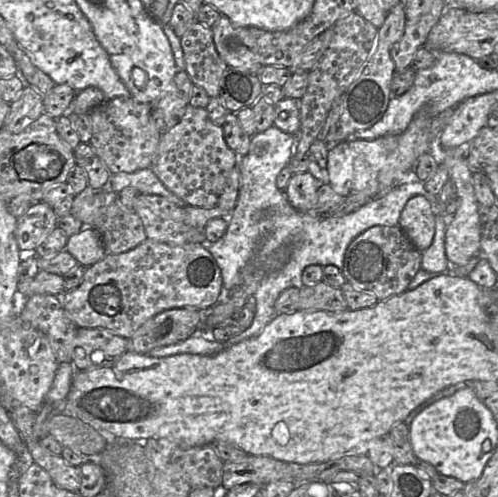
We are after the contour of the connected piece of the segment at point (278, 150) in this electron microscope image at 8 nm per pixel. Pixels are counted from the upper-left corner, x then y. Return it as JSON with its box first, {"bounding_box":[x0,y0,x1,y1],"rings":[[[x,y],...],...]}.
{"bounding_box":[147,125,446,358],"rings":[[[274,125],[263,132],[256,132],[251,137],[248,153],[239,157],[239,194],[236,206],[228,219],[228,228],[217,242],[207,243],[207,248],[222,274],[223,286],[218,302],[226,302],[231,289],[239,287],[270,255],[278,250],[284,250],[286,264],[281,269],[269,273],[254,294],[257,305],[251,326],[225,342],[216,341],[206,333],[196,333],[182,342],[154,348],[147,353],[148,355],[161,358],[183,353],[212,356],[243,340],[258,336],[276,316],[274,304],[279,295],[290,287],[302,286],[300,278],[307,266],[334,265],[342,270],[345,253],[350,243],[371,227],[399,225],[401,213],[413,196],[424,196],[431,204],[435,216],[438,214],[446,216],[446,205],[442,204],[438,197],[430,194],[423,182],[415,178],[409,179],[387,194],[370,200],[344,216],[297,211],[287,200],[285,191],[276,185],[278,174],[292,159],[295,137],[296,135],[286,133]]]}

